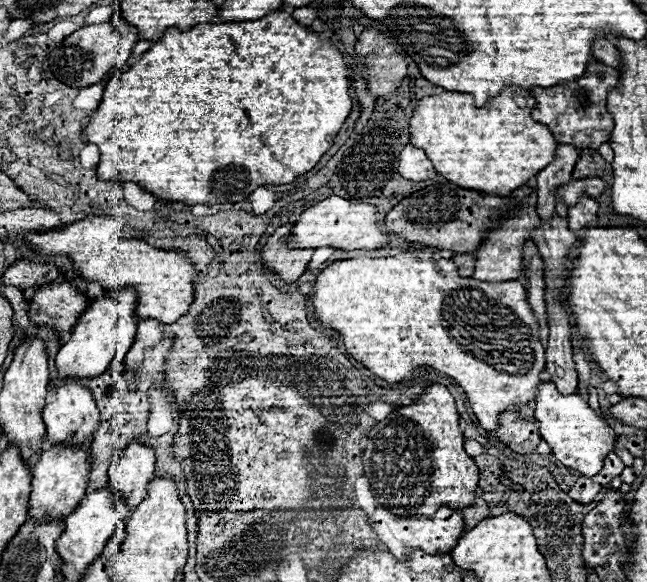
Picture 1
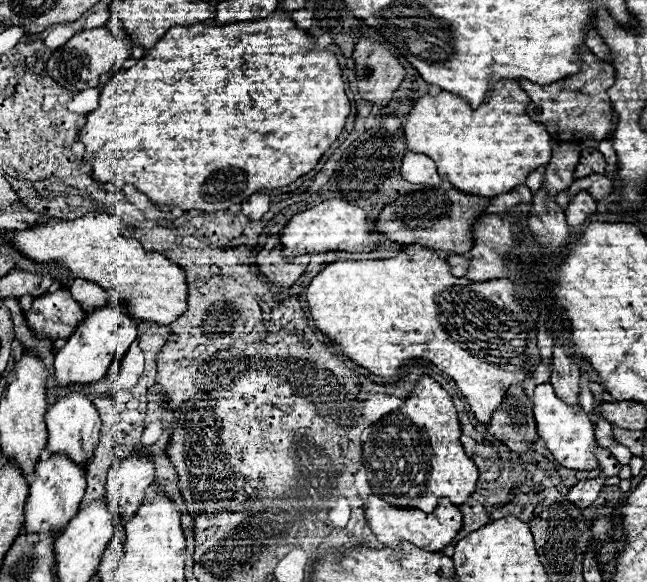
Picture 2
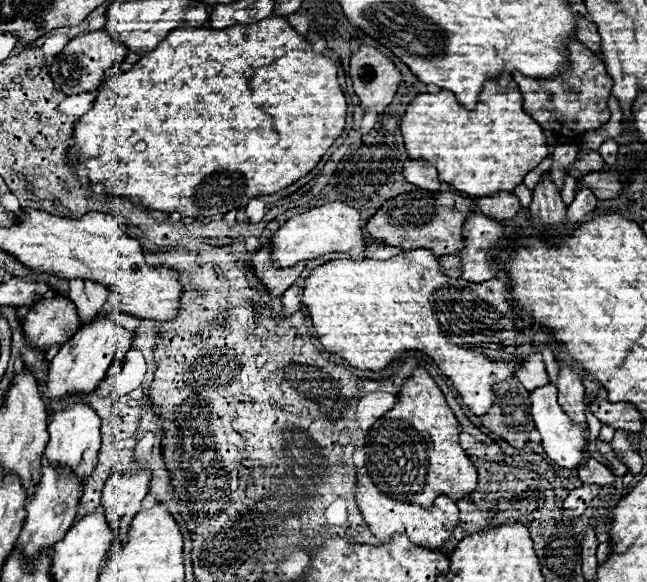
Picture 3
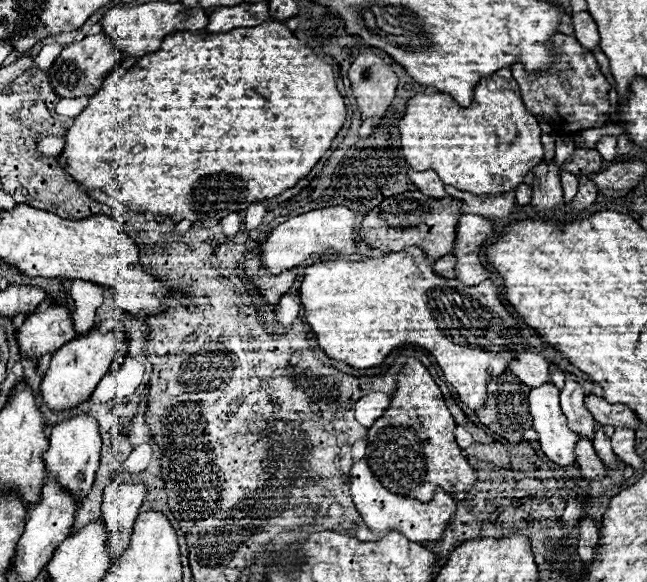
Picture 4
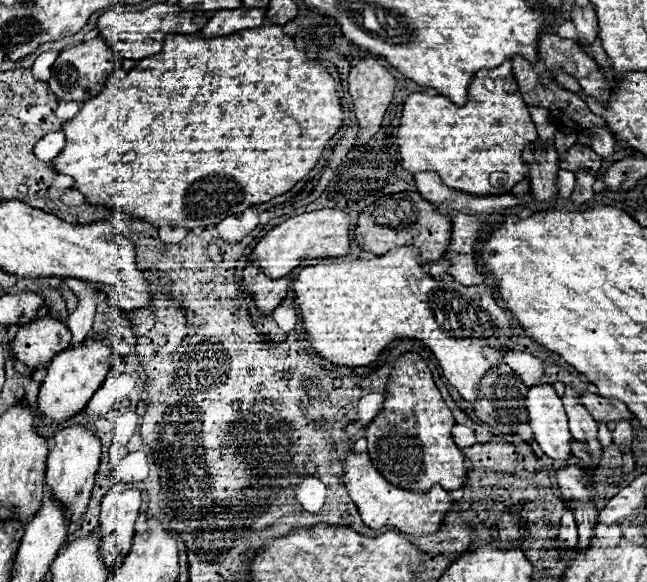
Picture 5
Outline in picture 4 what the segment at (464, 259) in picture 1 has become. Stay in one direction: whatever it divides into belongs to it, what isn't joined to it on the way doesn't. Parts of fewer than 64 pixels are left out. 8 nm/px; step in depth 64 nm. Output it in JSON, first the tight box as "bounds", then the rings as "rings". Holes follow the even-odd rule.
{"bounds":[434,254,456,278],"rings":[[[448,254],[448,256],[440,258],[440,260],[436,260],[434,262],[434,272],[438,276],[442,276],[442,278],[454,278],[456,276],[454,274],[454,258]]]}

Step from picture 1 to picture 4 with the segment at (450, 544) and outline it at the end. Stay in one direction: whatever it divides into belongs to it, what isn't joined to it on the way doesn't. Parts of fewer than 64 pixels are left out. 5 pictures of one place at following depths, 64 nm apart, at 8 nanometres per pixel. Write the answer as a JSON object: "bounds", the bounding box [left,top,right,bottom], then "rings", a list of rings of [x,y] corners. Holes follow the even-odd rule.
{"bounds":[350,458,456,542],"rings":[[[362,458],[360,462],[352,464],[350,470],[350,492],[354,498],[354,504],[364,520],[364,524],[372,532],[384,532],[384,530],[398,530],[406,534],[412,542],[426,542],[426,540],[438,540],[444,532],[444,528],[450,524],[454,512],[456,512],[456,502],[450,494],[446,494],[442,488],[436,488],[434,498],[430,502],[420,502],[410,496],[398,496],[384,488],[380,480],[374,476],[370,470],[368,462]]]}

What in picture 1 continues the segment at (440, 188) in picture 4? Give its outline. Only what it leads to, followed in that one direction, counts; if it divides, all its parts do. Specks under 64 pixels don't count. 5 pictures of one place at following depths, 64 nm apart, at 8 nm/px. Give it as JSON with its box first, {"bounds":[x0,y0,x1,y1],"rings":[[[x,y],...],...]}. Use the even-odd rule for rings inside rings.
{"bounds":[400,144,438,182],"rings":[[[410,144],[400,154],[400,174],[406,180],[414,180],[414,182],[436,180],[436,176],[438,176],[432,162],[428,160],[428,156],[418,148],[410,148]]]}

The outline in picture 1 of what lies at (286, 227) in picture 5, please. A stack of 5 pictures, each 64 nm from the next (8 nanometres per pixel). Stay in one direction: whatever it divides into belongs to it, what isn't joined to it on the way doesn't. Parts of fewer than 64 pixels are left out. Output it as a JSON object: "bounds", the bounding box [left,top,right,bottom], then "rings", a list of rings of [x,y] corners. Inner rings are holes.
{"bounds":[288,196,390,250],"rings":[[[330,196],[316,206],[310,206],[302,214],[298,214],[298,220],[294,222],[288,246],[290,248],[340,248],[340,250],[378,250],[384,248],[390,242],[390,234],[380,230],[376,208],[370,204],[358,204],[350,202],[340,196]]]}

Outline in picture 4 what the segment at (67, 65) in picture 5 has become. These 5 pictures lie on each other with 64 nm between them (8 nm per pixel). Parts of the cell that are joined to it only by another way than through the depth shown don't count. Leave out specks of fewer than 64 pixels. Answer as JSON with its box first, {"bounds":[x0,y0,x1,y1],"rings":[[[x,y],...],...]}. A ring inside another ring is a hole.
{"bounds":[48,34,122,98],"rings":[[[104,34],[88,36],[88,38],[80,40],[80,42],[72,42],[72,44],[64,46],[64,50],[60,52],[60,56],[56,58],[56,62],[52,64],[52,68],[48,72],[50,84],[52,84],[54,92],[60,98],[94,96],[100,90],[106,76],[118,66],[120,58],[122,58],[122,54],[114,48],[110,38],[106,38]]]}

